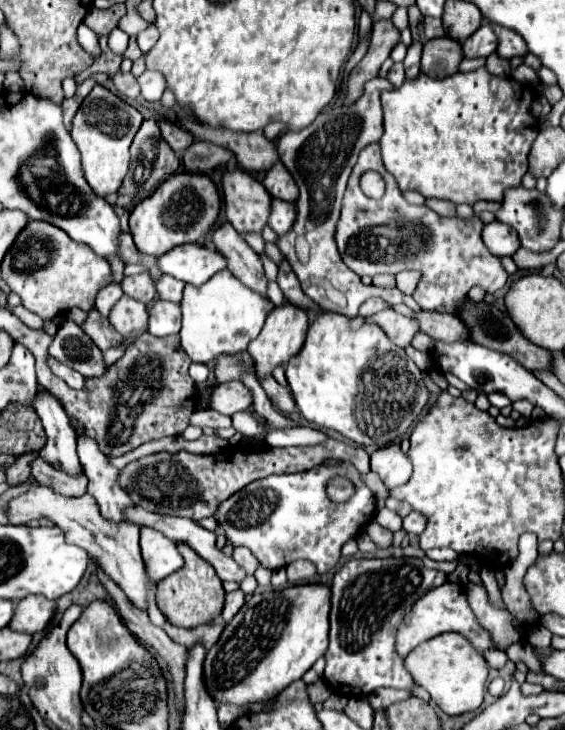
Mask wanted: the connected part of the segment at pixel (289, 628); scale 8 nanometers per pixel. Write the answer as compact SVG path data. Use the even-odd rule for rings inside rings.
M297 585L297 587L287 587L287 589L261 589L253 595L247 595L247 601L245 605L241 607L241 611L233 617L231 623L225 625L219 641L207 651L207 657L205 657L205 663L203 663L203 683L205 683L205 689L207 693L213 697L213 701L217 705L221 703L227 703L227 705L237 705L237 707L245 707L245 705L253 705L253 703L263 703L263 701L271 701L275 699L287 685L291 685L293 681L301 679L309 669L311 665L325 655L327 651L327 645L329 645L329 601L331 601L331 591L329 587L325 585Z

